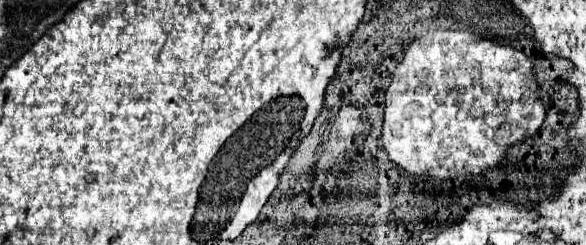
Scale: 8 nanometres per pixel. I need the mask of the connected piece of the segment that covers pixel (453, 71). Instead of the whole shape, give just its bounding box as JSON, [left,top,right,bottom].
[381,30,545,180]

